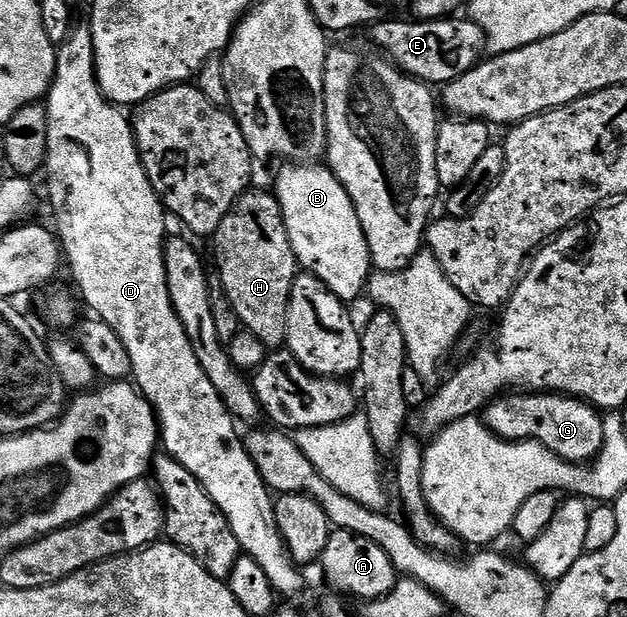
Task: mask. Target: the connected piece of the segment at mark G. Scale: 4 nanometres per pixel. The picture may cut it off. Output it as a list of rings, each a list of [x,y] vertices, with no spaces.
[[[558,392],[503,394],[491,401],[481,419],[489,431],[503,440],[536,440],[553,454],[571,464],[586,464],[595,459],[603,445],[603,416],[586,400]]]

